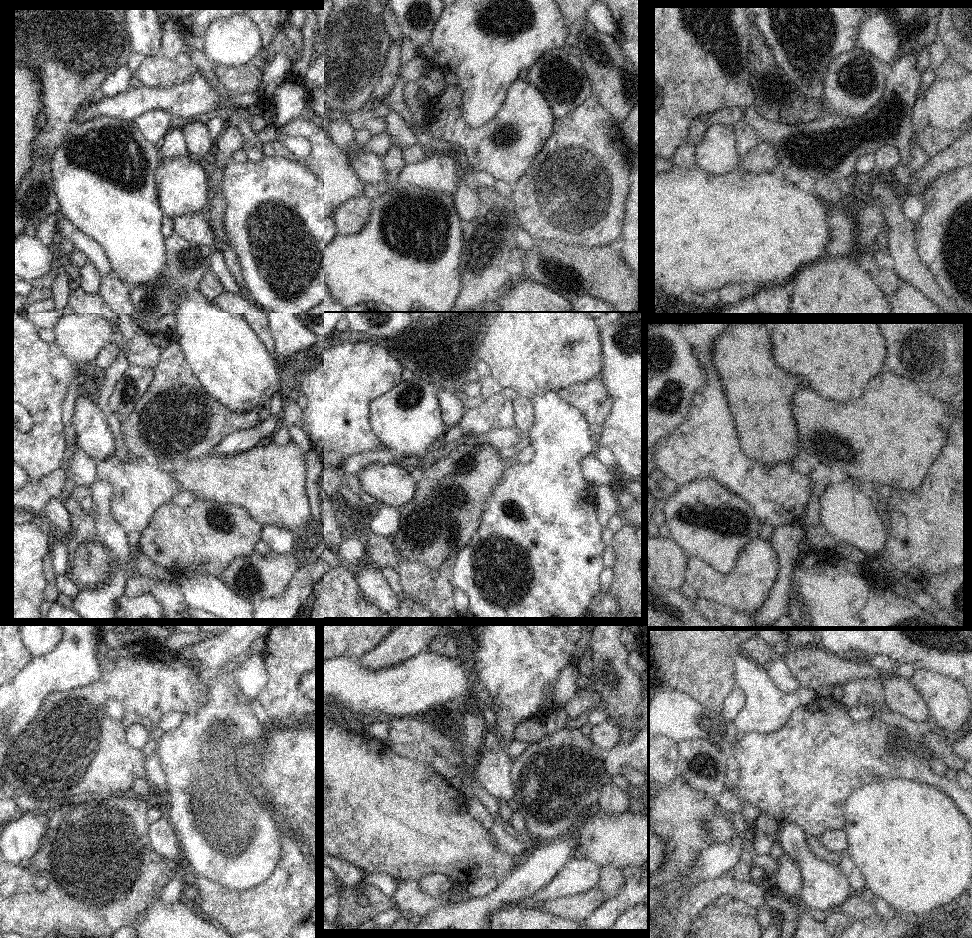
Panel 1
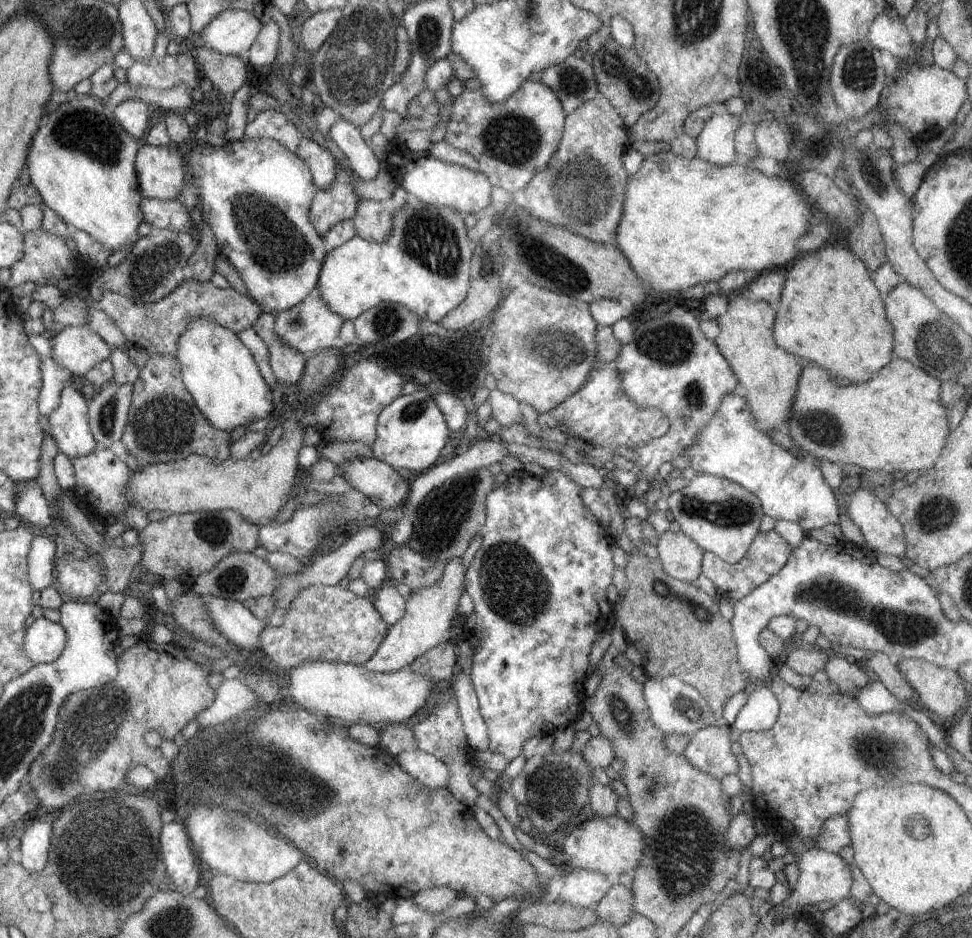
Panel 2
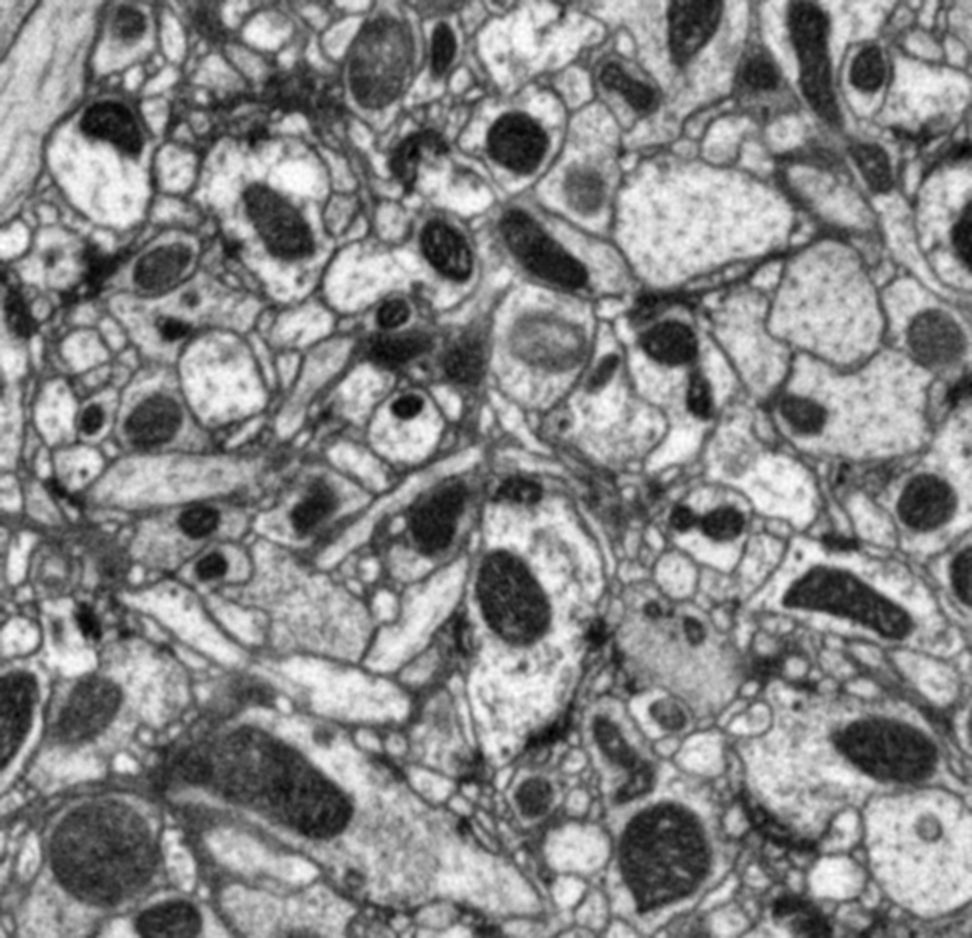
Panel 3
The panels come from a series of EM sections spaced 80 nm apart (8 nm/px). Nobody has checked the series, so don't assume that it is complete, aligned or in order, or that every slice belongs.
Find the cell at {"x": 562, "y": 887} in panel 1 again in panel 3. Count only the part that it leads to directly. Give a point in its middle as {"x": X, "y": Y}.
{"x": 567, "y": 892}

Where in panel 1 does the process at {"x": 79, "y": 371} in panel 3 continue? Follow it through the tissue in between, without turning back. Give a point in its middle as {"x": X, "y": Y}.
{"x": 81, "y": 337}

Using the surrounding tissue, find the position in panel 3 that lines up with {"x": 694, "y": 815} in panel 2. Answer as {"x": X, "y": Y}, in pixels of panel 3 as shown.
{"x": 674, "y": 817}

